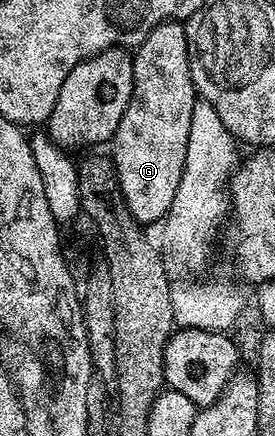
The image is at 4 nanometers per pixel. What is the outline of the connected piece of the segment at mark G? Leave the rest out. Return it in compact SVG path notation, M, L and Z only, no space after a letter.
M179 20L164 21L142 44L135 46L132 53L134 67L134 87L130 95L130 103L122 115L122 123L118 123L118 131L110 142L110 156L116 164L116 184L121 197L128 204L135 221L148 227L151 221L163 222L174 203L174 195L178 195L178 183L182 179L182 171L186 163L186 147L190 135L190 119L194 115L194 103L198 94L188 62L188 44L186 31Z

